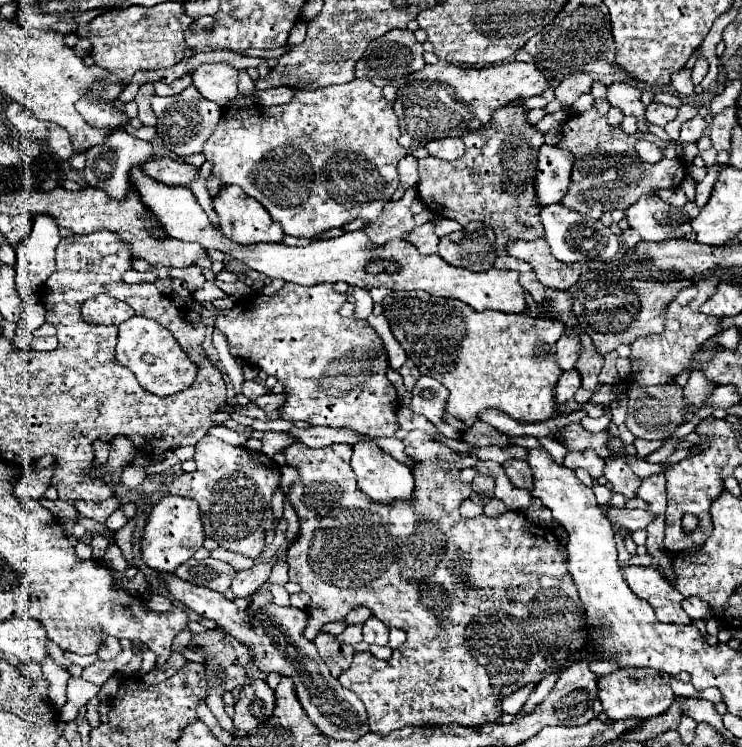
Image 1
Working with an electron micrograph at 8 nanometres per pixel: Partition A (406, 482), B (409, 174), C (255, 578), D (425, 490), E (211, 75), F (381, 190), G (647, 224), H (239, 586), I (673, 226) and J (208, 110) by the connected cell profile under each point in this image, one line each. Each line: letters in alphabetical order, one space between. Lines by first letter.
A
B
C H
D
E
F
G I
J

